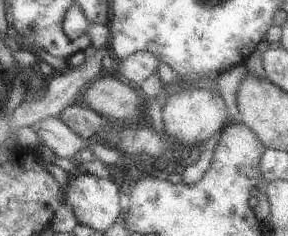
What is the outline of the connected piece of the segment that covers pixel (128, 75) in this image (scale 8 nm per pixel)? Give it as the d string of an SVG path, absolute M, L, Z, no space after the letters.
M136 52L119 60L116 70L123 81L139 87L150 75L157 72L159 61L150 52Z

